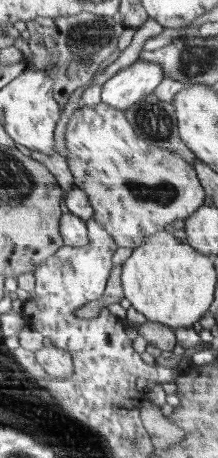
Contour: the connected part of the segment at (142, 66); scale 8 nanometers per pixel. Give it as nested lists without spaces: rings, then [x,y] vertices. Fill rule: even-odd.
[[[135,61],[103,84],[102,101],[125,111],[155,93],[165,78],[164,69],[159,64]]]

